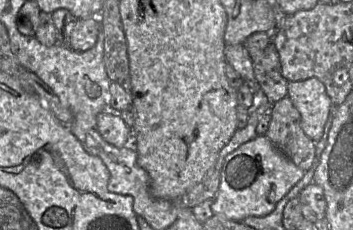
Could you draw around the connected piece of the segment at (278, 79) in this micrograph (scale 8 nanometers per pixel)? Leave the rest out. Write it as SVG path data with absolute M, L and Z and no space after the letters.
M272 41L260 54L251 58L255 77L268 102L275 104L286 97L289 81L282 75L279 54Z

